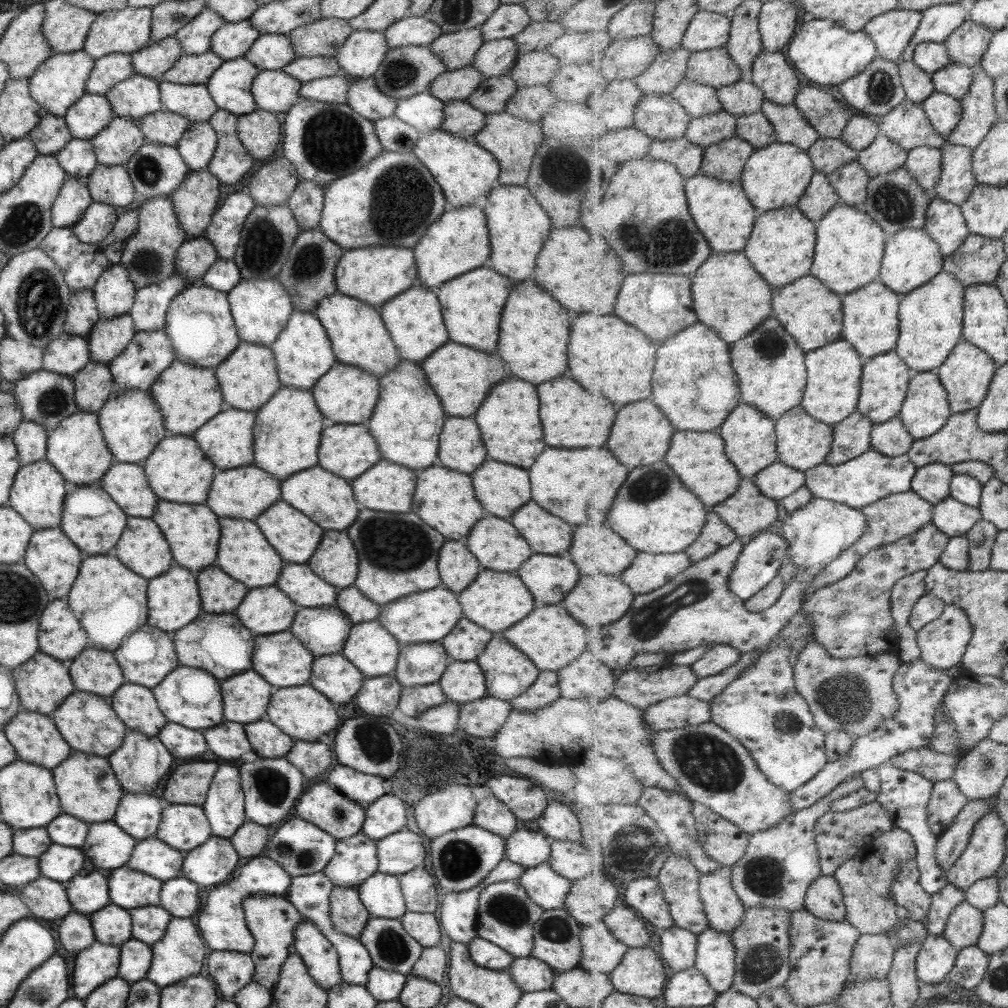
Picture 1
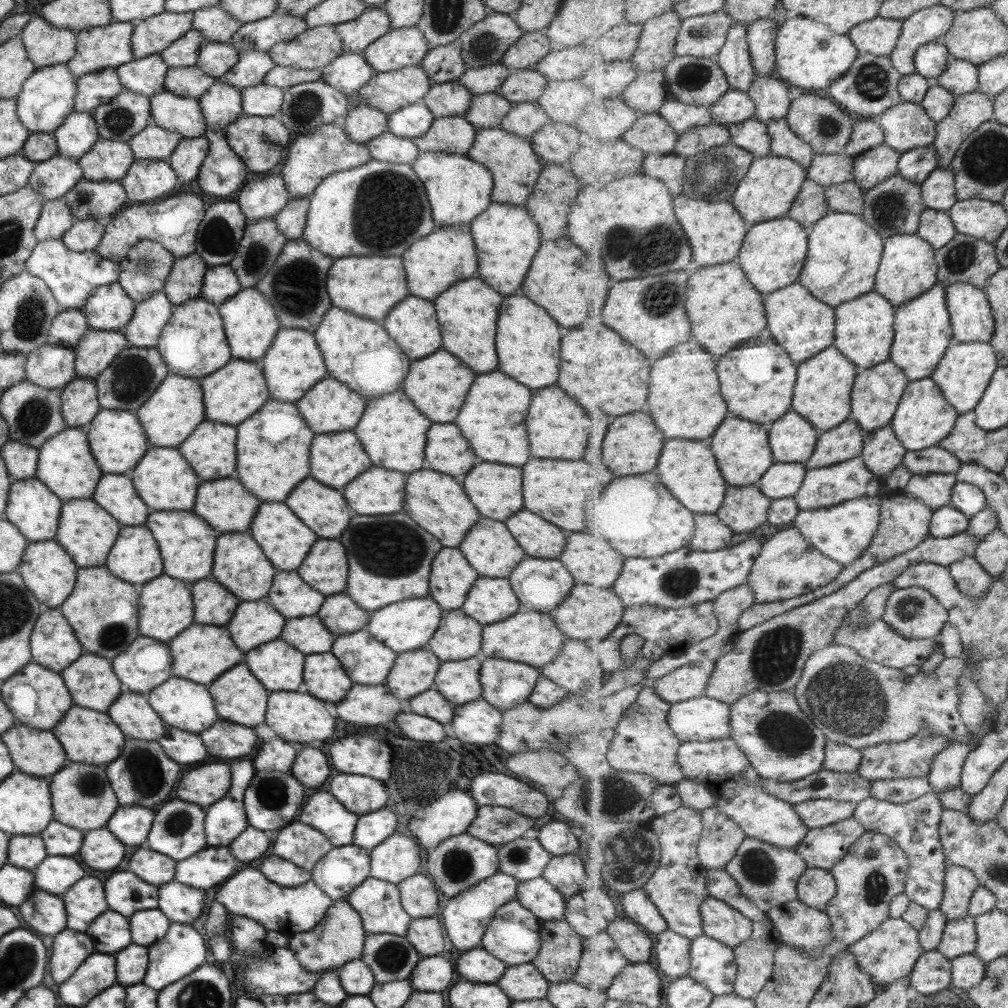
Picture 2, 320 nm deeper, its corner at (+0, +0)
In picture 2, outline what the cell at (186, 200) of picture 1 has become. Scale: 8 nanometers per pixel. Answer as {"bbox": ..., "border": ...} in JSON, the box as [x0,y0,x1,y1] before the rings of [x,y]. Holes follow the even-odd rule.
{"bbox":[94,194,204,263],"border":[[[179,194],[168,197],[162,201],[139,203],[122,208],[112,216],[110,222],[104,227],[104,234],[98,247],[94,249],[101,258],[119,263],[126,252],[141,240],[151,240],[161,244],[165,251],[170,252],[174,259],[193,254],[197,226],[204,215],[203,201],[193,194]]]}

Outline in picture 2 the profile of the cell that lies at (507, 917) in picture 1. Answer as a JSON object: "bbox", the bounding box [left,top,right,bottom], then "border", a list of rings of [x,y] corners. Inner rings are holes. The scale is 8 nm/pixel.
{"bbox":[481,899,540,966],"border":[[[516,899],[501,905],[491,917],[488,927],[481,939],[481,948],[507,966],[530,963],[539,950],[540,922],[537,922],[528,910],[525,910]]]}

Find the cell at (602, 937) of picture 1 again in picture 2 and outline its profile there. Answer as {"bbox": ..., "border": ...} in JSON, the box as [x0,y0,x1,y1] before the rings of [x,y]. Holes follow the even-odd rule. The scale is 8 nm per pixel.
{"bbox":[574,933,629,989],"border":[[[609,933],[582,937],[582,953],[574,981],[583,988],[607,989],[629,963]]]}

